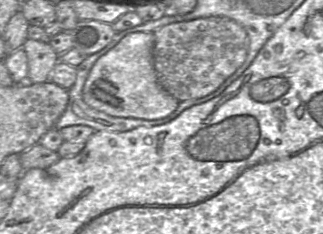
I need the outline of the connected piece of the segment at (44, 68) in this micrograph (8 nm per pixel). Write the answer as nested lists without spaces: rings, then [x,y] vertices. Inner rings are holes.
[[[27,39],[22,49],[28,58],[28,80],[32,84],[48,81],[59,61],[59,55],[51,45],[39,40]]]

